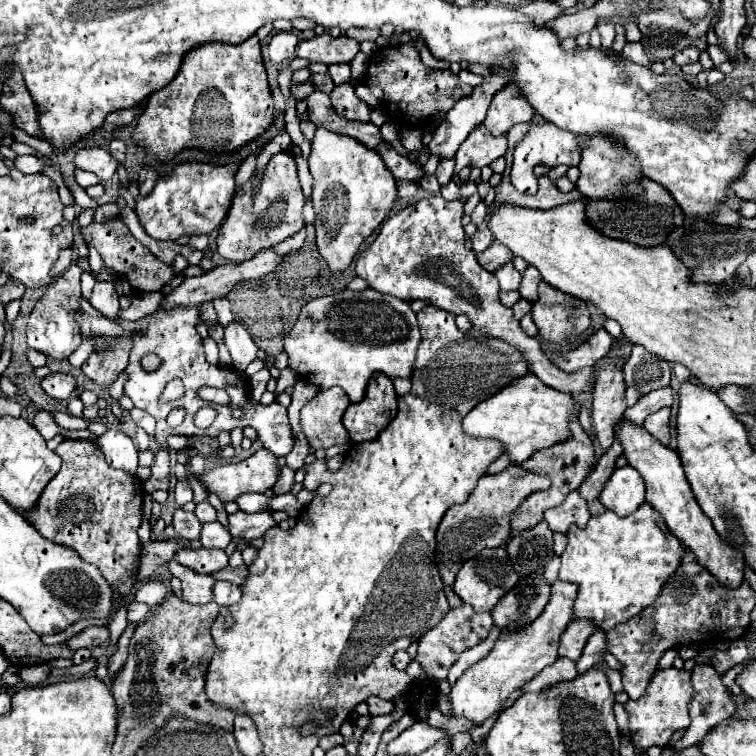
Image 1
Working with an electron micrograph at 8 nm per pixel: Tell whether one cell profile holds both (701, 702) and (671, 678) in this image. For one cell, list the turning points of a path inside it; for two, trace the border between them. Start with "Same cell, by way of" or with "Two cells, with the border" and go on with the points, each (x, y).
Two cells, with the border (685, 728), (690, 726), (690, 716), (688, 707), (691, 703), (691, 698), (693, 698), (694, 692), (691, 684), (690, 673)

